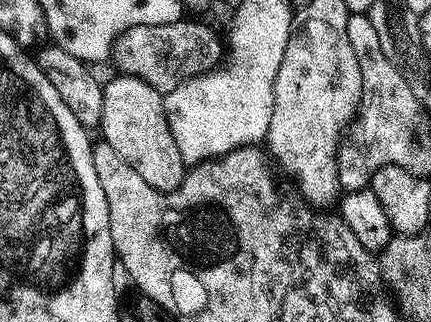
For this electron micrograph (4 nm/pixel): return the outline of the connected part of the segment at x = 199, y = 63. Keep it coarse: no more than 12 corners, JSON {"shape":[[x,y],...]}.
{"shape":[[231,18],[130,29],[114,48],[121,75],[160,94],[233,65],[216,54]]}

